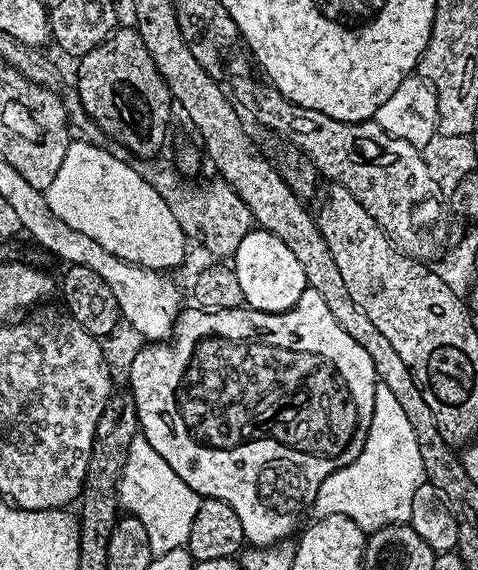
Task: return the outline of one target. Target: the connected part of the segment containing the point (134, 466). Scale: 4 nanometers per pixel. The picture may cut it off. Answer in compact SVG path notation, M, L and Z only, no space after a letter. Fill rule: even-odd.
M142 435L135 437L129 447L129 459L119 484L119 504L130 516L141 521L145 531L149 531L149 547L152 554L168 553L184 548L189 539L189 527L193 527L193 518L197 516L200 496L149 447Z

